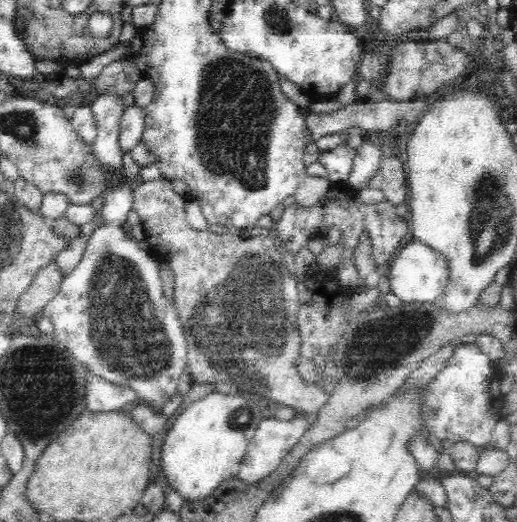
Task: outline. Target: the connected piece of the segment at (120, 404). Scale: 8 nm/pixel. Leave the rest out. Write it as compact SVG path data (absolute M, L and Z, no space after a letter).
M88 373L86 377L86 411L116 413L138 403L138 395L128 385L112 385L102 377Z

